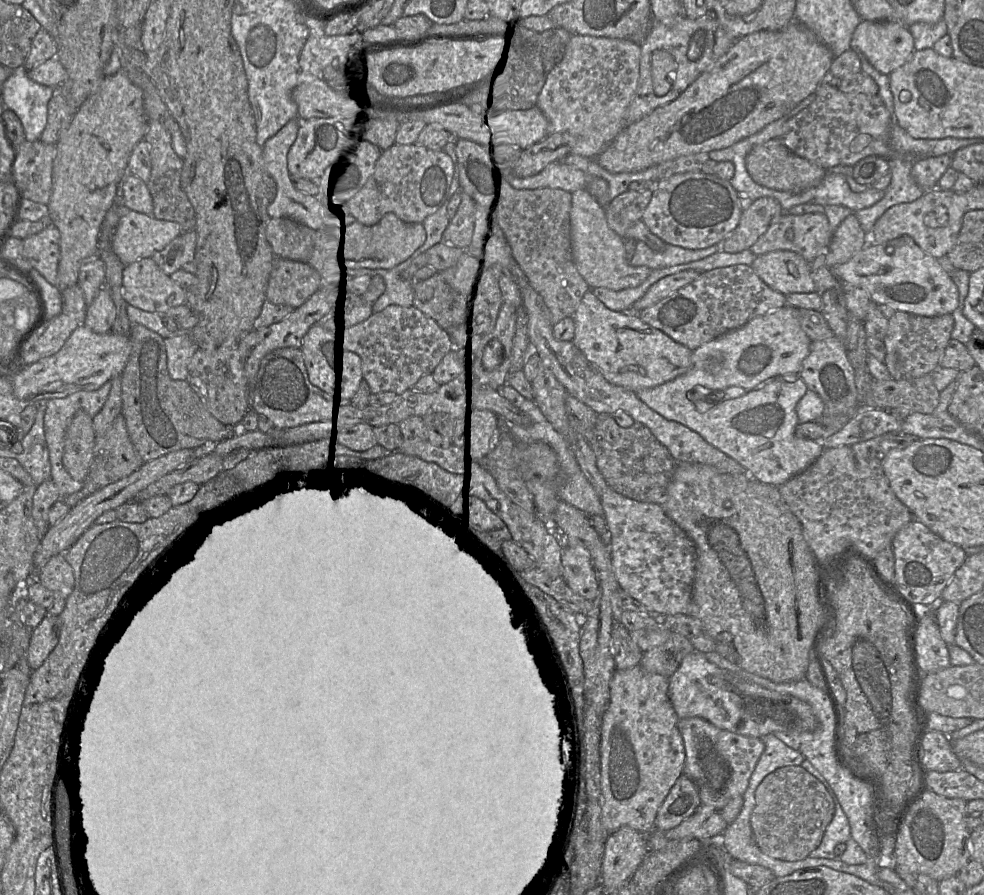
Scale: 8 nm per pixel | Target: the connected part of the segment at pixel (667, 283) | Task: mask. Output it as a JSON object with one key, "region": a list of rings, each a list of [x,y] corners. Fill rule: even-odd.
{"region":[[[687,269],[667,276],[653,284],[630,309],[630,313],[639,314],[643,309],[657,303],[671,293],[688,285],[700,276],[700,272]]]}

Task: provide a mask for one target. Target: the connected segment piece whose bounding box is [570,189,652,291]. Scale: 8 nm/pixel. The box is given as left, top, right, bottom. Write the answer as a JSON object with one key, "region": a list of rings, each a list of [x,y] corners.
{"region":[[[587,190],[572,193],[570,237],[575,267],[589,287],[621,291],[640,285],[652,272],[647,266],[632,266],[626,259],[624,239],[612,231],[606,221],[605,208]]]}

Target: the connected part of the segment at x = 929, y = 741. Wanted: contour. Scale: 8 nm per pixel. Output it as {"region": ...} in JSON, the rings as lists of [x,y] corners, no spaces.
{"region":[[[928,731],[922,741],[921,760],[928,769],[936,772],[949,772],[963,769],[961,760],[952,750],[948,735]]]}

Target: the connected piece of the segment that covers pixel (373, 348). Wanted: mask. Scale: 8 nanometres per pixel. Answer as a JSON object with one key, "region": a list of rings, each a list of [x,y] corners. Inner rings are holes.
{"region":[[[390,305],[380,312],[373,313],[356,329],[342,329],[342,338],[347,338],[351,348],[360,354],[361,373],[373,394],[394,392],[398,395],[409,390],[424,375],[431,374],[442,358],[453,348],[447,331],[443,330],[432,318],[416,307]]]}

